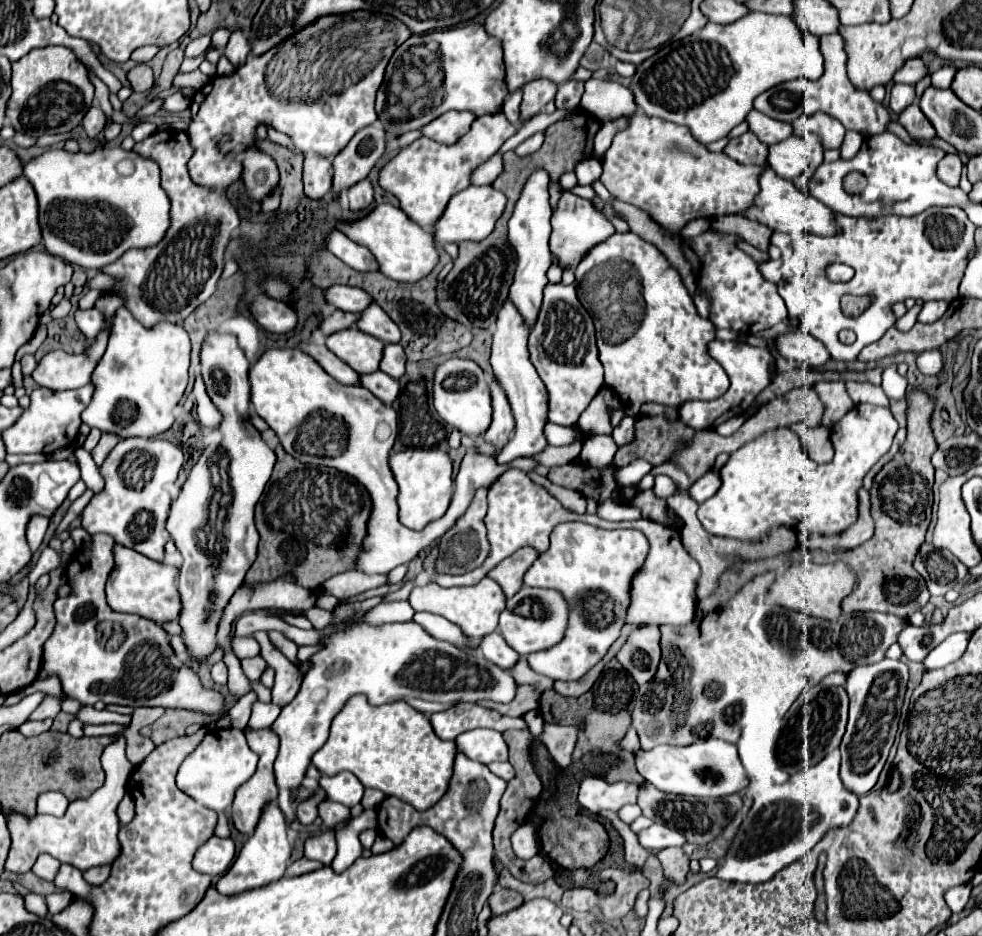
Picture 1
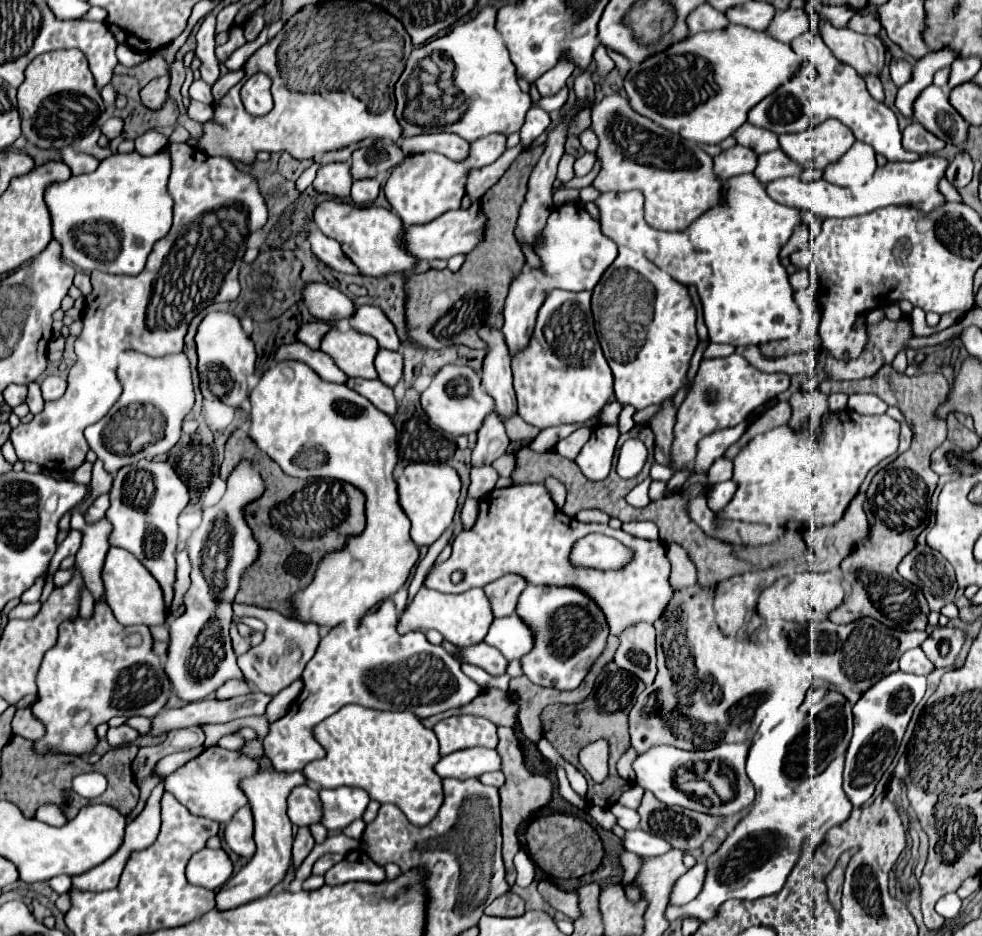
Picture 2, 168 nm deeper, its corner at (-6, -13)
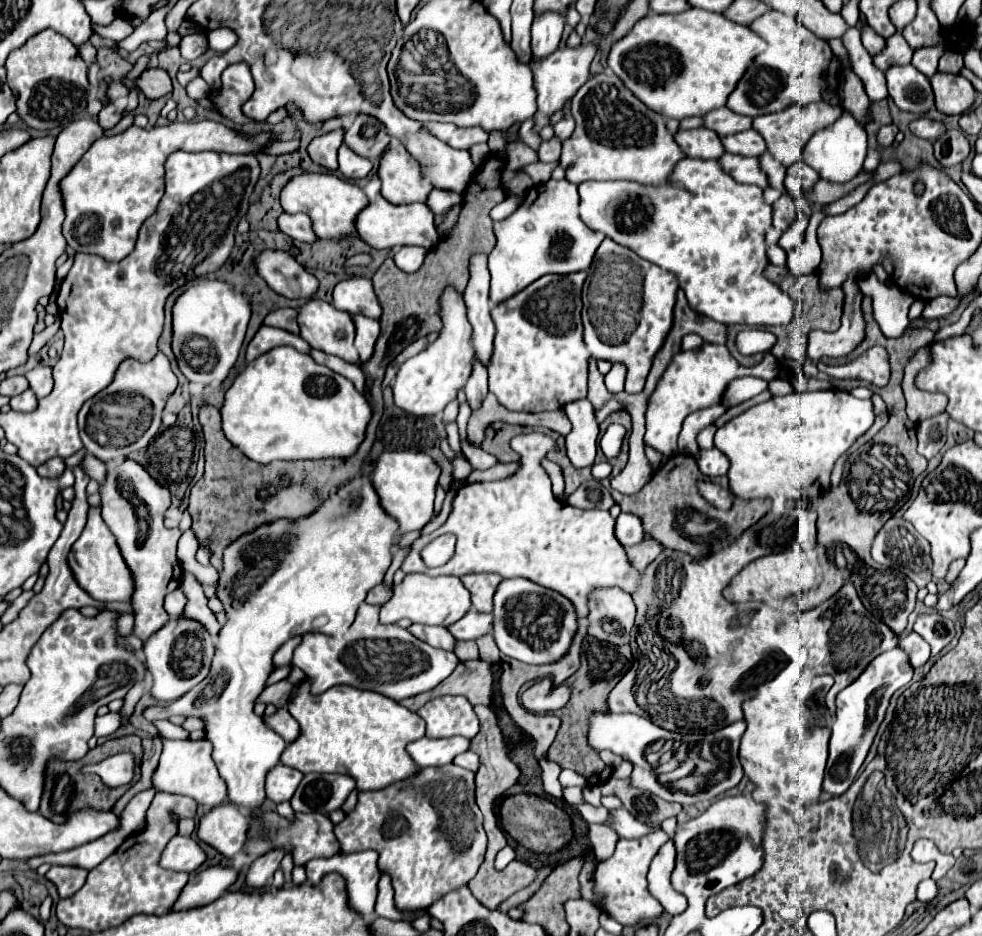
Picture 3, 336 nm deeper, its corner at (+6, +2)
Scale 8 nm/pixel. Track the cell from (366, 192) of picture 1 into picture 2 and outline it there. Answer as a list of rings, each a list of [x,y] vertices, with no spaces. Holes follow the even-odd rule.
[[[375,178],[357,180],[357,182],[353,182],[353,186],[351,186],[351,200],[353,200],[357,206],[371,204],[371,202],[377,198],[379,188],[381,188],[381,184],[379,184]]]

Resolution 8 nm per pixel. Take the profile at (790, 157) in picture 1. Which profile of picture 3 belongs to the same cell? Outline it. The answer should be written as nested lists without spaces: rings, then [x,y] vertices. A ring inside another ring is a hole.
[[[755,129],[735,133],[735,135],[725,135],[725,137],[721,137],[721,141],[723,141],[723,147],[727,149],[727,153],[737,153],[737,155],[745,155],[745,157],[759,157],[761,153],[765,153],[765,141],[763,141],[763,137],[759,137],[759,133]]]

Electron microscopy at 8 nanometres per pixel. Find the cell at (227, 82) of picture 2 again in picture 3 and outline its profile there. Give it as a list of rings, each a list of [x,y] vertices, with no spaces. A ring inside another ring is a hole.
[[[217,121],[199,123],[169,123],[165,127],[129,127],[113,137],[101,137],[79,159],[71,173],[63,179],[65,223],[63,235],[75,251],[95,253],[107,261],[125,259],[137,241],[137,231],[143,221],[157,209],[163,191],[163,163],[173,151],[215,151],[223,153],[259,153],[273,145],[277,135],[263,131],[257,135],[241,135],[235,129]]]

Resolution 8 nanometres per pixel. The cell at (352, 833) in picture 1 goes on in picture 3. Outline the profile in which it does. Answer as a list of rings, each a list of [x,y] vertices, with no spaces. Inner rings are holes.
[[[361,851],[361,853],[337,853],[337,857],[329,859],[313,859],[305,865],[307,871],[307,881],[311,885],[317,885],[325,875],[329,873],[339,873],[345,879],[345,889],[347,889],[347,903],[349,907],[363,915],[363,919],[369,919],[369,915],[375,913],[375,899],[377,899],[377,883],[379,883],[379,869],[377,869],[377,853],[375,851]]]

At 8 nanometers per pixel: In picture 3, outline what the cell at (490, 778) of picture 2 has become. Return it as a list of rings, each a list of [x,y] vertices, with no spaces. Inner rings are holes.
[[[465,751],[465,753],[457,755],[453,763],[459,765],[459,767],[465,767],[465,769],[469,769],[469,771],[479,769],[479,757],[475,757],[475,753],[471,753],[471,751]]]

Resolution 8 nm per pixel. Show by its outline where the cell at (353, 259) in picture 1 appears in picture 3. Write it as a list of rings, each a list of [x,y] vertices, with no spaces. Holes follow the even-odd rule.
[[[281,213],[277,219],[279,231],[289,235],[291,239],[297,241],[315,241],[315,233],[311,233],[311,219],[305,213],[297,213],[297,215],[289,215],[289,213]]]

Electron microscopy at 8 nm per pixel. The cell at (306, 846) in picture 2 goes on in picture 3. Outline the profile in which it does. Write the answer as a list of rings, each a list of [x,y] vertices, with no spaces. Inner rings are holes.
[[[275,849],[275,851],[269,851],[265,853],[263,857],[255,859],[247,871],[247,877],[245,877],[245,885],[255,889],[255,891],[261,891],[267,887],[269,879],[273,877],[273,873],[279,869],[279,863],[283,859],[283,851],[281,849]]]

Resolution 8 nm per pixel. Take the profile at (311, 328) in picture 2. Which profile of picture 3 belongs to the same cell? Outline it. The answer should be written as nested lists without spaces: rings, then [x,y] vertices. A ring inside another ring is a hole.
[[[277,309],[273,313],[269,313],[265,319],[263,319],[263,325],[269,325],[269,327],[279,327],[279,329],[285,329],[293,335],[299,335],[299,327],[297,327],[297,311],[295,309]]]

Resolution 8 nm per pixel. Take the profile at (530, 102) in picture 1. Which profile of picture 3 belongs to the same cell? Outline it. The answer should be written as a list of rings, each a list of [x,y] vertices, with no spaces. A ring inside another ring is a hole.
[[[545,11],[533,17],[531,25],[531,51],[533,57],[545,57],[559,47],[565,17],[555,11]]]

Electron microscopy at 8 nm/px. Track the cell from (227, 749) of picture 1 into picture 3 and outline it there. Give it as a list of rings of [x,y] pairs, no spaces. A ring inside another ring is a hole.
[[[163,739],[163,753],[161,753],[159,767],[153,775],[153,785],[155,789],[165,793],[187,795],[205,807],[221,805],[227,799],[227,785],[219,777],[215,761],[211,759],[211,743],[207,739],[203,741]]]

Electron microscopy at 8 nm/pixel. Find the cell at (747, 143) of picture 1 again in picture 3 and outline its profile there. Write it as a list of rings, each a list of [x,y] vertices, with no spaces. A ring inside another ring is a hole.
[[[679,129],[673,139],[677,141],[677,145],[683,149],[683,153],[687,157],[697,157],[697,159],[719,159],[725,149],[721,143],[721,137],[711,131],[711,129]]]

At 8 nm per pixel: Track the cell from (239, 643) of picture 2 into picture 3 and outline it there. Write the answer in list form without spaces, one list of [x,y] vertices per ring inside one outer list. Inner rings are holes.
[[[183,573],[181,589],[185,591],[185,595],[187,595],[189,601],[187,601],[185,611],[183,611],[179,617],[185,617],[185,619],[191,619],[191,621],[201,623],[201,625],[207,629],[207,633],[209,633],[211,637],[215,637],[215,635],[219,633],[221,625],[217,623],[213,611],[207,607],[207,597],[205,597],[203,589],[199,587],[195,575],[191,575],[191,573]]]

